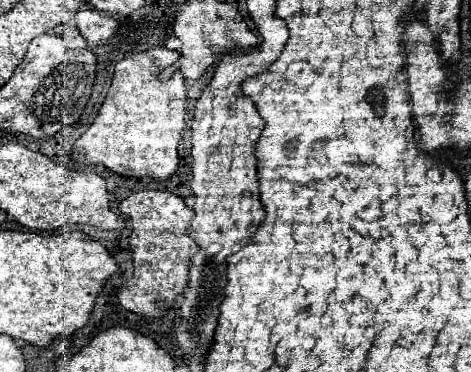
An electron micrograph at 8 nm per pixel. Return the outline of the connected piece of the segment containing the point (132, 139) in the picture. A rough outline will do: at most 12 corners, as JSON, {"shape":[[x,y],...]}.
{"shape":[[180,56],[120,60],[72,160],[168,180],[186,116]]}

